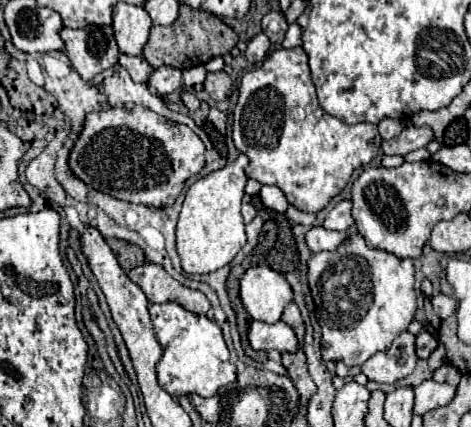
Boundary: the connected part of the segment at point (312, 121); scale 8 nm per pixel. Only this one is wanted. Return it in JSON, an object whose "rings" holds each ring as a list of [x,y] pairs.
{"rings":[[[281,47],[273,51],[261,67],[243,75],[239,85],[239,101],[233,109],[233,143],[249,157],[249,165],[245,167],[247,177],[259,181],[261,185],[279,187],[289,205],[297,207],[299,211],[317,213],[349,183],[355,169],[375,159],[381,145],[381,135],[373,123],[347,125],[337,117],[323,113],[317,103],[305,51],[301,47]]]}

